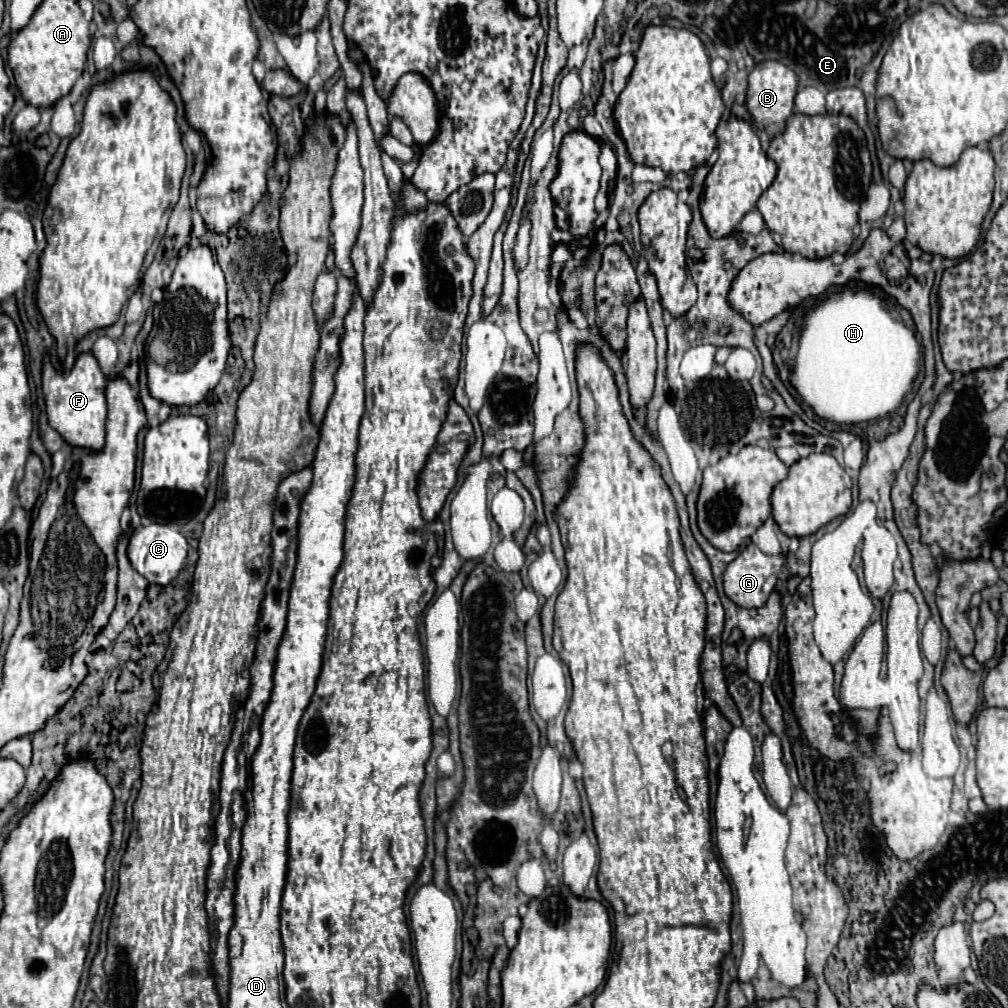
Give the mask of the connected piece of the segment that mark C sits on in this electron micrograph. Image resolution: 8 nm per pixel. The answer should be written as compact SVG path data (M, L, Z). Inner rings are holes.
M167 524L141 526L133 532L129 540L129 560L133 568L141 576L145 576L151 584L159 584L159 586L167 586L181 572L187 558L187 550L189 550L189 544L185 536Z

